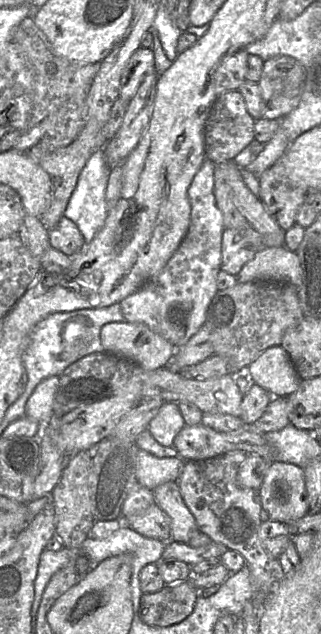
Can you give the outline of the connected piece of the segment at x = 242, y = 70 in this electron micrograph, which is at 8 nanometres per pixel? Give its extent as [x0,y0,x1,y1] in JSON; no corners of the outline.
[214,50,249,96]

